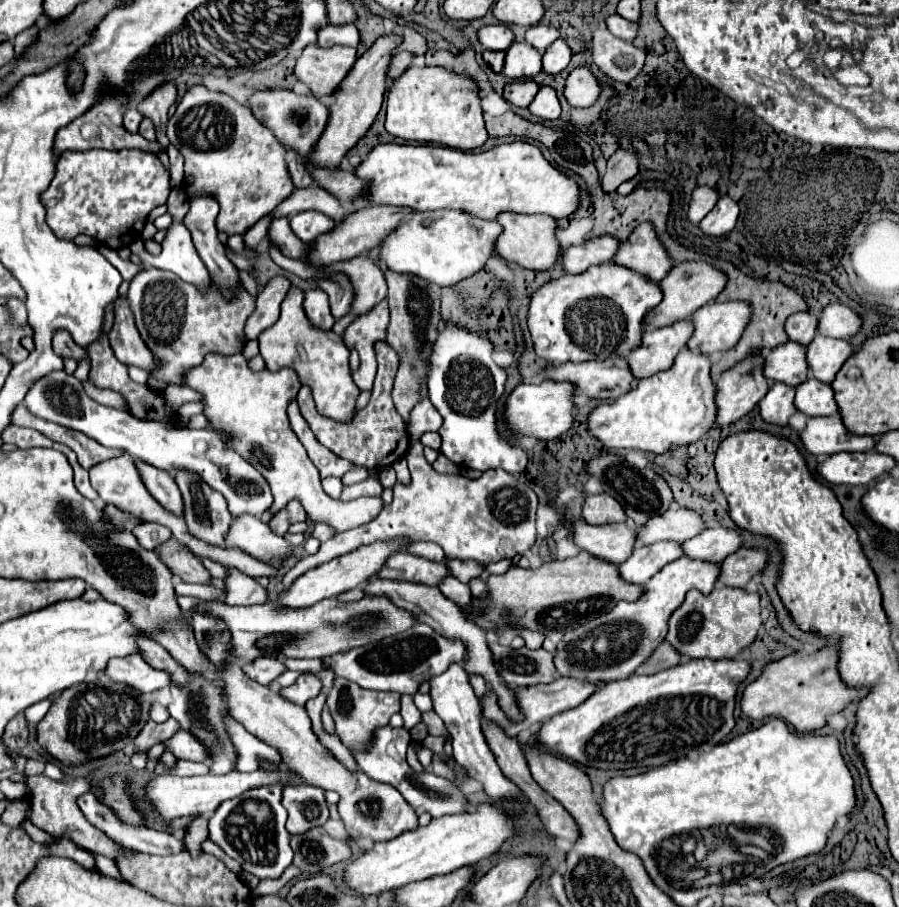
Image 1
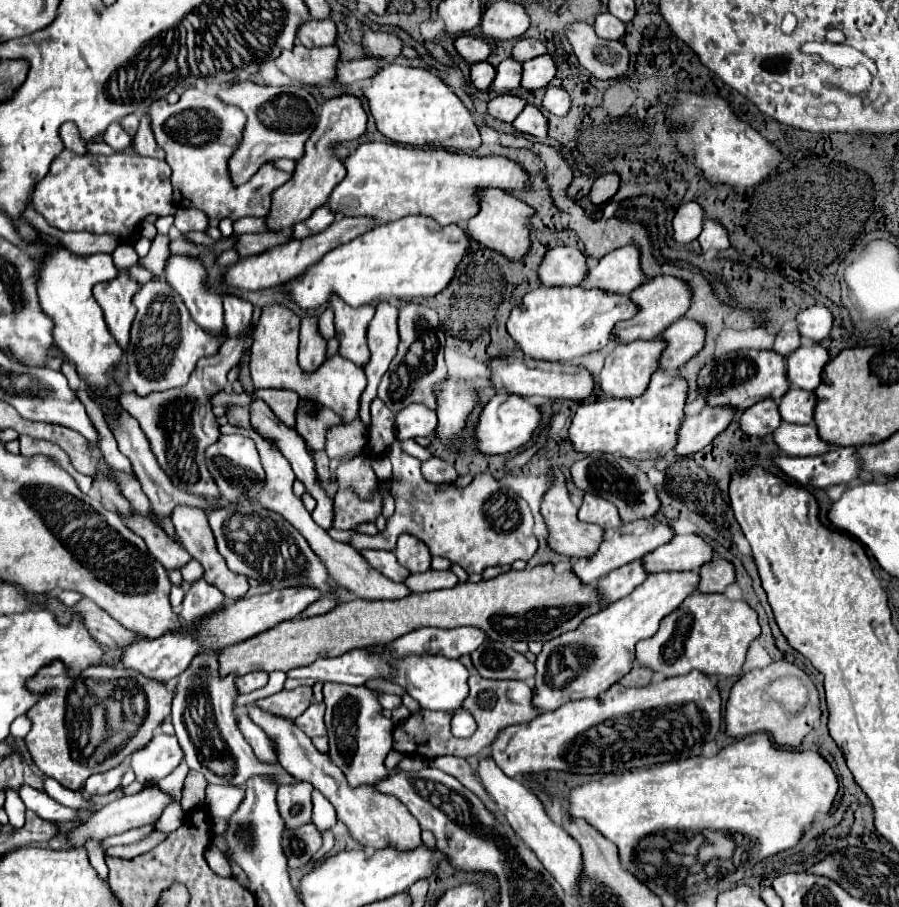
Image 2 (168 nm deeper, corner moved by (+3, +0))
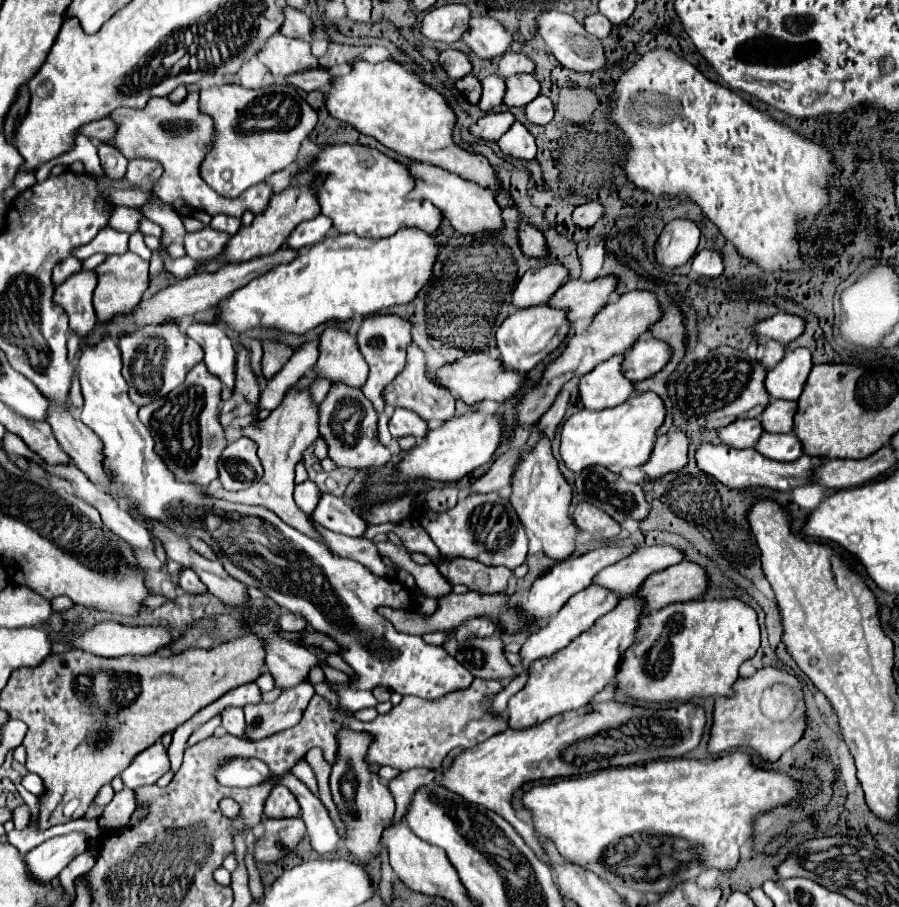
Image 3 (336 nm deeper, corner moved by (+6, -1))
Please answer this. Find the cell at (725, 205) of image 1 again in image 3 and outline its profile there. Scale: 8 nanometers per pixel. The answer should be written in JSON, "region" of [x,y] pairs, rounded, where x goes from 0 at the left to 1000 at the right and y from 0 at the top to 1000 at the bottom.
{"region":[[[781,276],[772,282],[770,287],[770,300],[774,304],[781,304],[781,307],[788,307],[788,309],[794,309],[803,302],[805,298],[805,291],[803,291],[803,284],[799,278],[794,276]]]}

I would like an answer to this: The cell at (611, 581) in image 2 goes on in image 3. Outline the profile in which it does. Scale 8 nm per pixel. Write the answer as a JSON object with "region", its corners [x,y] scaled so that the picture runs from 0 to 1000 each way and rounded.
{"region":[[[654,646],[650,648],[647,653],[638,655],[625,670],[623,675],[618,675],[616,679],[610,681],[610,686],[594,699],[587,701],[587,706],[583,708],[581,717],[578,717],[578,734],[576,734],[576,741],[587,741],[590,739],[590,732],[594,728],[603,728],[603,725],[610,725],[614,721],[618,721],[621,717],[630,714],[641,701],[645,701],[647,697],[652,697],[667,679],[672,679],[674,675],[679,675],[683,668],[687,666],[687,657],[679,650],[672,650],[667,646]]]}

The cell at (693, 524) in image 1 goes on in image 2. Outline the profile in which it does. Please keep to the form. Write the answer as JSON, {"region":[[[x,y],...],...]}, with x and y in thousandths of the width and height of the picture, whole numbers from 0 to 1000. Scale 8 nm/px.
{"region":[[[711,572],[711,574],[704,574],[704,577],[695,577],[691,579],[689,583],[684,583],[666,603],[666,607],[657,614],[657,616],[642,616],[635,627],[640,630],[640,634],[648,641],[648,643],[660,643],[664,641],[666,636],[675,634],[677,630],[691,625],[691,623],[697,623],[700,619],[709,616],[709,614],[715,614],[715,610],[724,610],[724,605],[731,605],[733,601],[746,596],[746,592],[751,592],[751,585],[746,579],[742,577],[722,577],[720,572]]]}

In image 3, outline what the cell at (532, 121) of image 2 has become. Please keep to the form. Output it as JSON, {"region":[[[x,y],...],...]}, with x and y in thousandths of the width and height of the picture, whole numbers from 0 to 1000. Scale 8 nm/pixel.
{"region":[[[578,135],[570,137],[570,141],[561,148],[561,152],[554,154],[554,161],[563,172],[574,176],[594,176],[596,172],[594,152]]]}

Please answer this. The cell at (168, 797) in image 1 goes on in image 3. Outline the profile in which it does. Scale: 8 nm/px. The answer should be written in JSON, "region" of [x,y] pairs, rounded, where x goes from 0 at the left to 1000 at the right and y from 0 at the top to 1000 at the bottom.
{"region":[[[82,917],[82,920],[62,922],[62,924],[47,928],[44,933],[40,933],[27,944],[31,964],[40,972],[53,975],[60,966],[65,966],[78,953],[82,944],[96,937],[96,926],[98,924],[93,920]]]}

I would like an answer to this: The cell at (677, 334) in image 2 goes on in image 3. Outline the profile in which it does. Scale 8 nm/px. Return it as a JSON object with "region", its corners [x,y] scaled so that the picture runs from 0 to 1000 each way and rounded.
{"region":[[[712,373],[694,393],[694,412],[703,421],[714,421],[739,406],[745,395],[741,377],[730,373]]]}

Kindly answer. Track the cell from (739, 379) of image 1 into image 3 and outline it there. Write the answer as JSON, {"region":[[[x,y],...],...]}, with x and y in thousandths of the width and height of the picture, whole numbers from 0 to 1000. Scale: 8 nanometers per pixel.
{"region":[[[745,474],[739,481],[732,481],[727,496],[721,509],[714,514],[714,520],[723,529],[732,529],[743,520],[756,518],[765,507],[765,483],[761,476]]]}

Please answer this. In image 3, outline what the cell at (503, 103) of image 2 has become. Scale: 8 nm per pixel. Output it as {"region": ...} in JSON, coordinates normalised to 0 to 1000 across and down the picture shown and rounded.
{"region":[[[567,123],[541,126],[538,130],[534,130],[532,135],[527,135],[523,139],[523,148],[529,150],[529,152],[536,152],[536,154],[554,157],[556,150],[567,143],[570,137],[572,137],[572,128]]]}

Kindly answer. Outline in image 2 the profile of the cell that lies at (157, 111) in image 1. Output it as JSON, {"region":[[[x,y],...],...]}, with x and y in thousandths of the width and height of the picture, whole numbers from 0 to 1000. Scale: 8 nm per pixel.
{"region":[[[157,127],[157,136],[155,136],[155,144],[148,153],[148,166],[155,171],[164,171],[164,173],[172,173],[172,175],[184,175],[181,164],[177,164],[172,149],[168,147],[168,133],[164,127]]]}

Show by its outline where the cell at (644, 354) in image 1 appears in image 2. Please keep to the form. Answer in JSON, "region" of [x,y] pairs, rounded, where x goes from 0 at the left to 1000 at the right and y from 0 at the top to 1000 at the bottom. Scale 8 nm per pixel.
{"region":[[[737,372],[724,374],[724,376],[702,376],[702,378],[684,378],[682,385],[677,387],[675,396],[673,396],[673,405],[666,413],[666,427],[671,429],[671,433],[680,436],[680,438],[711,438],[720,424],[722,424],[722,416],[726,409],[731,409],[733,402],[733,394],[737,389],[737,385],[742,383],[742,378],[737,376]]]}

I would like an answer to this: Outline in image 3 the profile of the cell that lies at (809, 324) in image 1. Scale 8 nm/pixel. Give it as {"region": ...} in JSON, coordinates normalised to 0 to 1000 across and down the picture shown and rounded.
{"region":[[[852,375],[843,381],[843,390],[841,390],[841,397],[850,404],[850,406],[861,406],[868,397],[872,395],[872,381],[863,375]]]}

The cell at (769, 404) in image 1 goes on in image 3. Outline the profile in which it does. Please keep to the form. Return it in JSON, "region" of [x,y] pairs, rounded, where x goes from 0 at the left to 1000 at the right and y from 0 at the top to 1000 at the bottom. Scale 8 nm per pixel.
{"region":[[[825,461],[825,463],[816,463],[814,467],[805,470],[799,474],[799,483],[814,492],[814,494],[836,494],[845,479],[848,479],[848,467],[843,461],[834,463],[834,461]]]}

